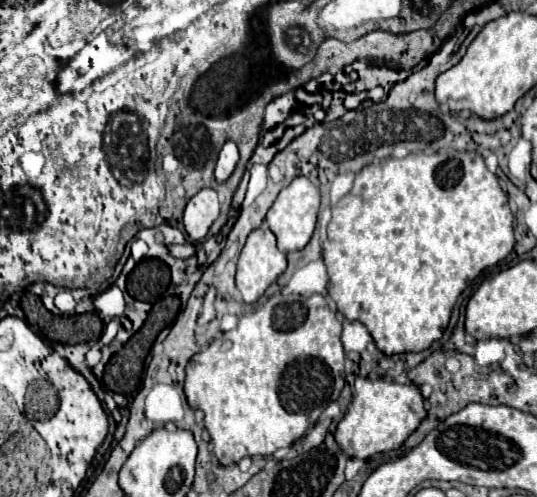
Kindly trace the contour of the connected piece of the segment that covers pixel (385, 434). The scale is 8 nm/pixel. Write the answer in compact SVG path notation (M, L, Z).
M356 379L354 399L344 415L344 419L338 423L334 439L340 443L340 449L352 457L352 459L370 459L380 453L396 451L404 445L404 441L418 429L426 415L424 399L420 395L420 389L412 383L398 385L392 381L370 381L370 379Z

